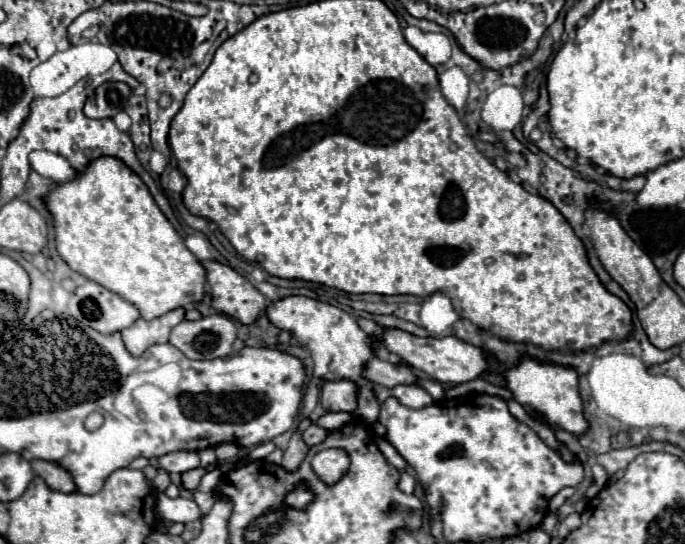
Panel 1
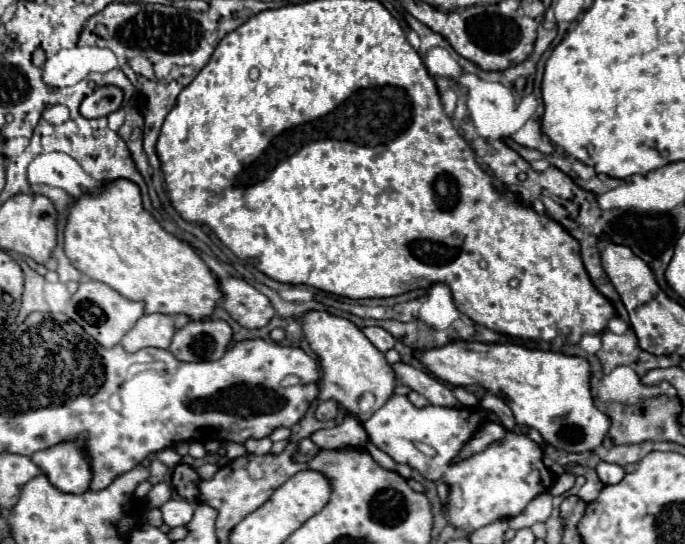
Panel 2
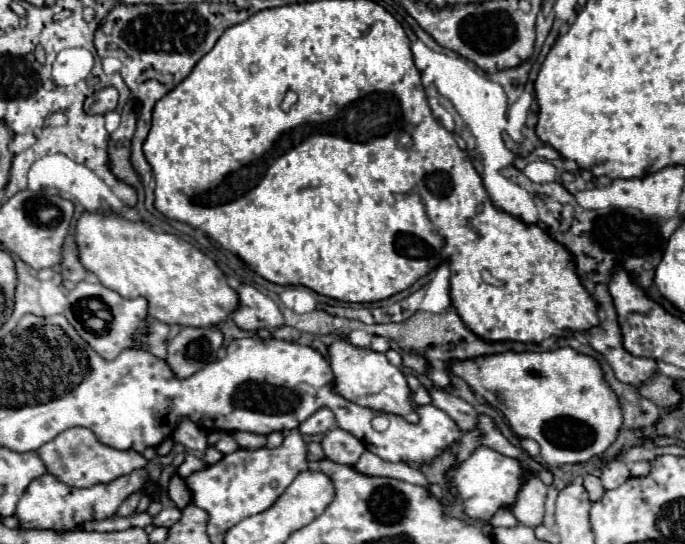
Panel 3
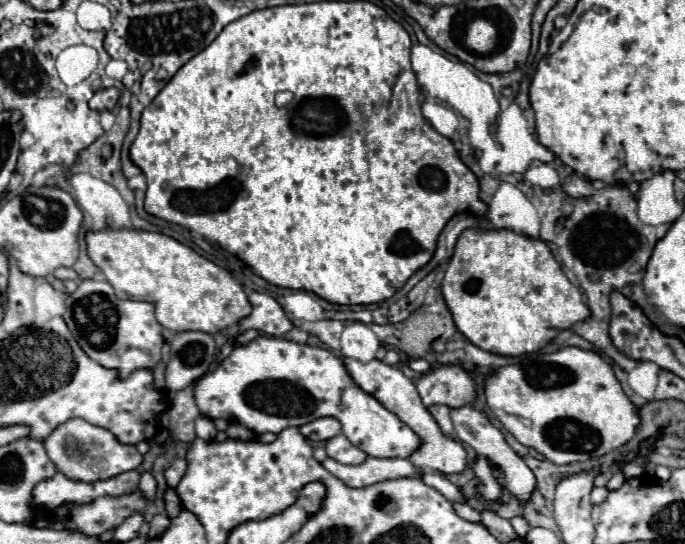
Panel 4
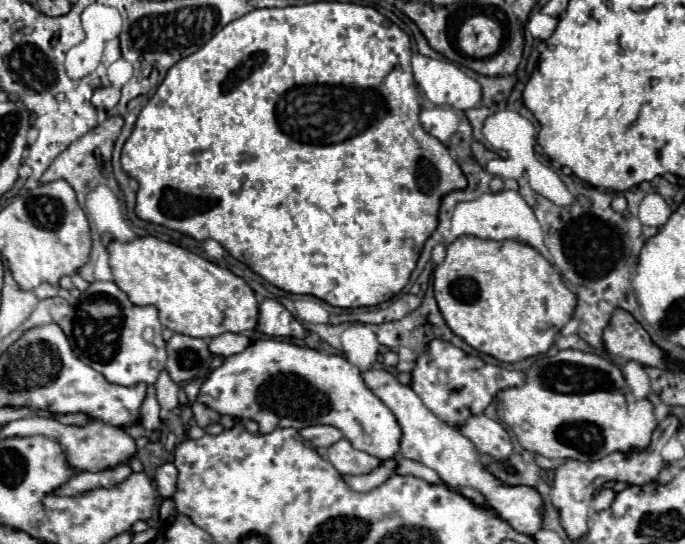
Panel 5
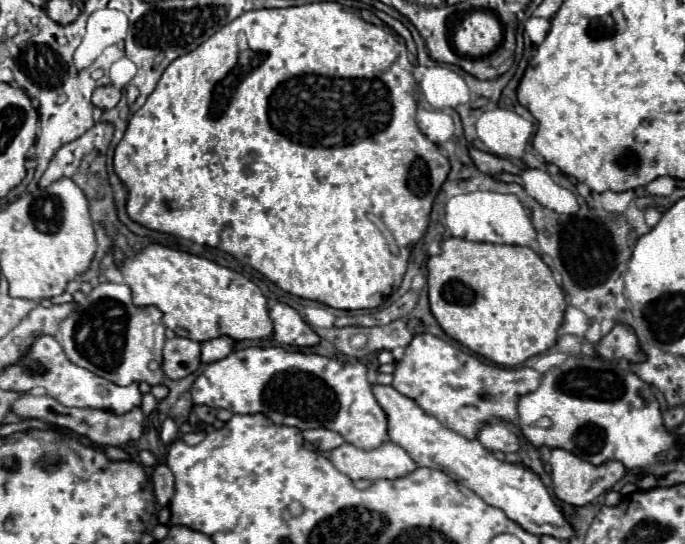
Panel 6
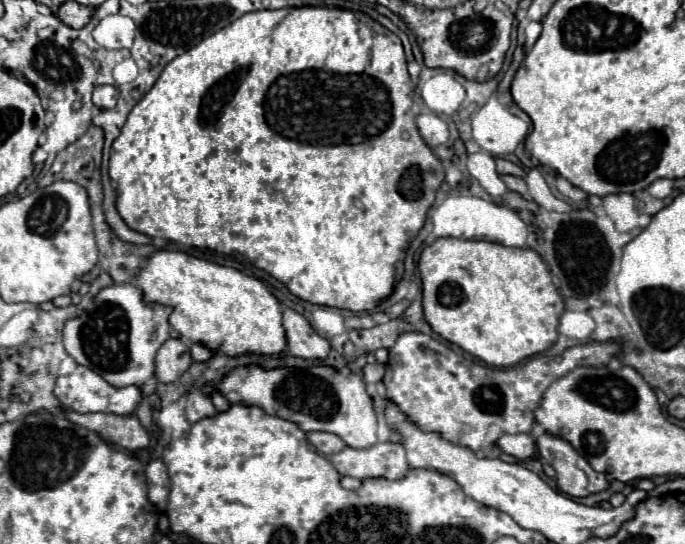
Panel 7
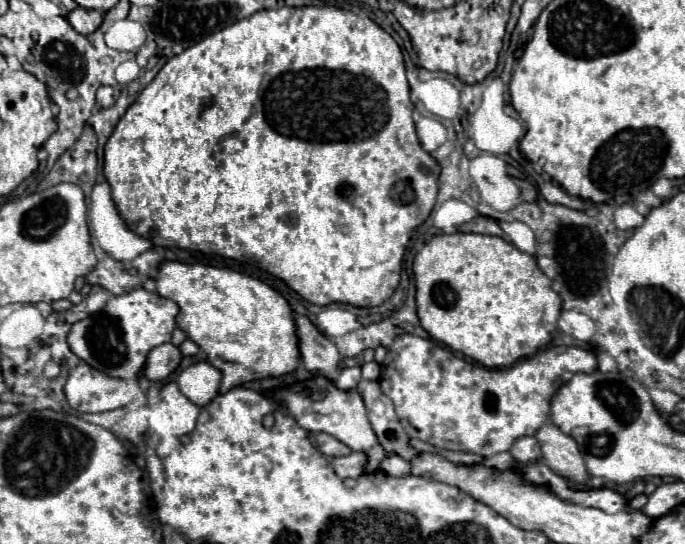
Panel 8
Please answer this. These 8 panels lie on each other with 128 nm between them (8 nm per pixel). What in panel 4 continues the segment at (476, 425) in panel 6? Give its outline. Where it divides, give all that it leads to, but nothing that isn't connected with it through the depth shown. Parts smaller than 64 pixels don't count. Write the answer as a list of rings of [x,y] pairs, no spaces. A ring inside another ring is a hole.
[[[440,366],[424,374],[418,384],[418,394],[424,406],[446,404],[450,408],[466,406],[474,402],[476,388],[468,372],[462,366]]]

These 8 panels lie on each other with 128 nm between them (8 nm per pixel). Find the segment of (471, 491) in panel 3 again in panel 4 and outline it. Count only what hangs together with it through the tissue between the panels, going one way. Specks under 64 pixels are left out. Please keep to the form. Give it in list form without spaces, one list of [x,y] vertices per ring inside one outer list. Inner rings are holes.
[[[486,456],[474,458],[474,476],[478,478],[478,492],[482,500],[498,500],[502,484],[494,476],[494,466],[490,466],[490,460]]]

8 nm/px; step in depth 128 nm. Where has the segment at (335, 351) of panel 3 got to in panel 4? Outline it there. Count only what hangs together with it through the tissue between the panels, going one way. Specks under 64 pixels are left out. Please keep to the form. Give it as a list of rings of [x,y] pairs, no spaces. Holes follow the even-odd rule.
[[[342,358],[350,378],[356,382],[358,388],[362,388],[366,394],[374,396],[384,408],[388,408],[392,414],[396,414],[406,426],[410,426],[420,438],[422,438],[422,446],[410,456],[410,462],[414,466],[420,466],[424,470],[438,470],[442,474],[454,474],[454,472],[462,472],[466,466],[466,452],[462,448],[462,444],[454,442],[452,438],[444,436],[436,424],[436,420],[430,416],[428,408],[422,404],[416,386],[412,384],[410,378],[406,378],[398,368],[388,366],[380,360],[370,360],[368,364],[362,364],[358,360],[352,358]]]

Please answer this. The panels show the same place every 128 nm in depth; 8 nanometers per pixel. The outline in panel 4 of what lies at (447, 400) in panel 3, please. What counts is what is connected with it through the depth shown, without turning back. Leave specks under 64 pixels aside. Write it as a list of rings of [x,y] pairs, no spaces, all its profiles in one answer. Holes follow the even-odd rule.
[[[472,406],[450,408],[450,418],[452,418],[452,422],[454,422],[454,432],[456,432],[456,436],[458,436],[464,444],[472,446],[472,448],[476,450],[476,454],[484,454],[484,456],[488,456],[496,466],[500,466],[502,472],[504,472],[504,480],[506,480],[508,492],[510,492],[512,496],[516,496],[516,500],[518,500],[520,504],[526,504],[526,502],[530,500],[532,492],[536,490],[536,476],[534,476],[534,472],[524,464],[524,460],[506,444],[504,434],[500,432],[500,428],[496,428],[482,412],[478,412],[478,410],[472,408]]]

